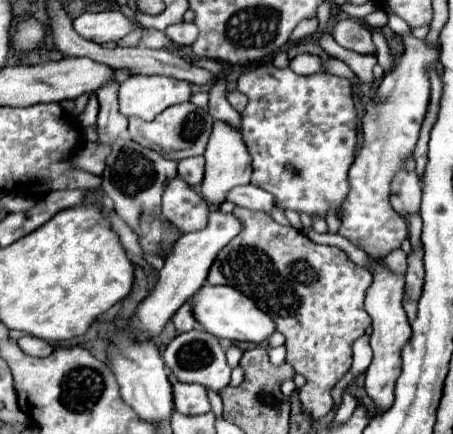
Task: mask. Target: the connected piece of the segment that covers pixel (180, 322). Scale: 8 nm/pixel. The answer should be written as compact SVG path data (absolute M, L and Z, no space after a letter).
M186 302L186 304L178 310L178 314L172 318L172 322L174 322L176 334L182 334L182 332L186 332L186 330L196 328L196 320L194 320L192 314L190 314L190 302Z

